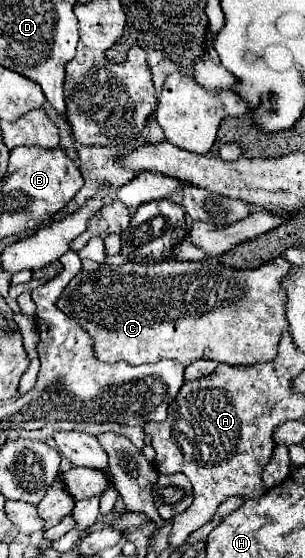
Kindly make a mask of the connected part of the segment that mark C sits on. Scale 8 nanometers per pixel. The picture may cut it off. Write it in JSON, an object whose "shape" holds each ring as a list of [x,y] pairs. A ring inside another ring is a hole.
{"shape":[[[276,257],[258,269],[252,271],[236,271],[230,267],[220,265],[216,259],[212,261],[160,261],[160,263],[124,263],[124,265],[100,265],[96,271],[80,271],[62,291],[60,299],[56,301],[56,307],[74,319],[88,335],[92,335],[92,349],[94,357],[102,363],[116,363],[116,361],[126,361],[130,365],[142,365],[142,363],[158,363],[162,359],[172,359],[180,361],[182,365],[190,365],[196,359],[214,359],[218,363],[228,363],[228,365],[254,365],[262,361],[270,361],[276,355],[278,341],[282,337],[282,331],[286,331],[286,319],[284,319],[284,305],[286,305],[286,295],[284,289],[280,287],[282,275],[288,273],[288,261],[284,257]]]}

